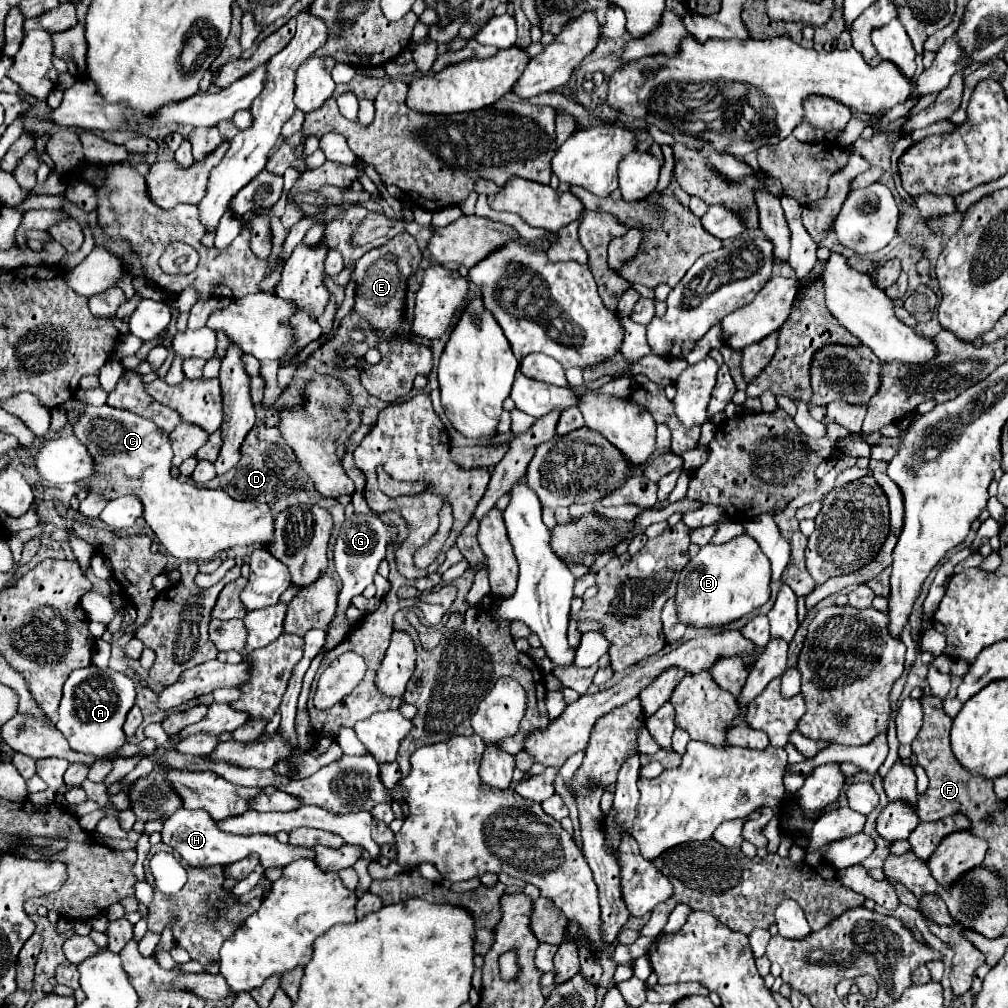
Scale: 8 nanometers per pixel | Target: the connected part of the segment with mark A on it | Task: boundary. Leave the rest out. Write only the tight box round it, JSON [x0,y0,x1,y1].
[57,665,135,757]

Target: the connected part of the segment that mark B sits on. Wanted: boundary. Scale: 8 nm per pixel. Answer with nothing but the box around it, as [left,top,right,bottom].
[677,533,771,625]

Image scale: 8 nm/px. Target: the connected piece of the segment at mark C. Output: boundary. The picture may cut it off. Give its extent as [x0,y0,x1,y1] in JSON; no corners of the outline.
[73,405,273,561]

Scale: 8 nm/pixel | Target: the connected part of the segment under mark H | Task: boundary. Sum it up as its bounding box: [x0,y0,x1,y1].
[163,809,315,867]

